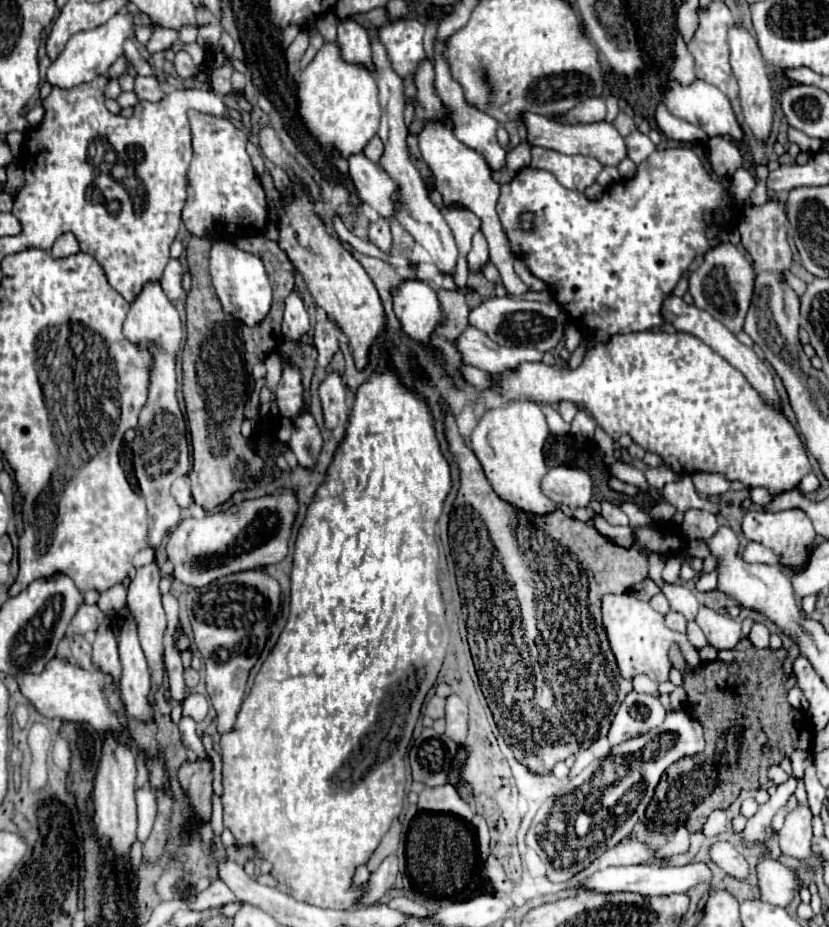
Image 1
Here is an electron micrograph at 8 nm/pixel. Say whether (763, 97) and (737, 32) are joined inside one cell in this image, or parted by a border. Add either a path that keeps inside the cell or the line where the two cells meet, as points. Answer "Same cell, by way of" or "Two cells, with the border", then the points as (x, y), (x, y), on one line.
Same cell, by way of (762, 91), (748, 57)

